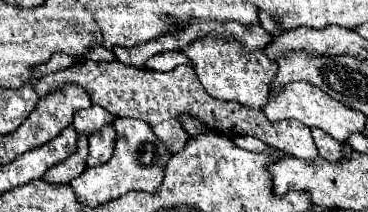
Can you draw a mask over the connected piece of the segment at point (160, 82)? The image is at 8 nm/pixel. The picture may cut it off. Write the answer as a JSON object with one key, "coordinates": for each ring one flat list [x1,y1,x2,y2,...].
{"coordinates":[[117,60,85,62,83,66,79,66,79,70,59,70,59,72,43,76,35,84,35,92,39,98,45,98,47,94,63,88,67,82,79,84,81,88,85,88,93,104,103,106,105,110,109,110,111,114,119,118,123,116,123,118,145,120,153,128,153,132,159,134,159,140,163,140,163,144,169,148,169,154,177,154,179,150,183,150,185,142,189,140,189,134,181,122,181,118,187,114,203,122,207,130,217,132,221,136,227,136,227,138,255,136,263,140,265,144,279,148,295,158,301,158,301,160,319,158,319,152,311,138,311,130,303,122,299,120,269,122,261,110,251,110,247,106,241,106,239,102,215,100,203,90,203,84,199,82,191,66,177,66,171,72,155,72,155,70,141,70,135,66,127,66]]}

